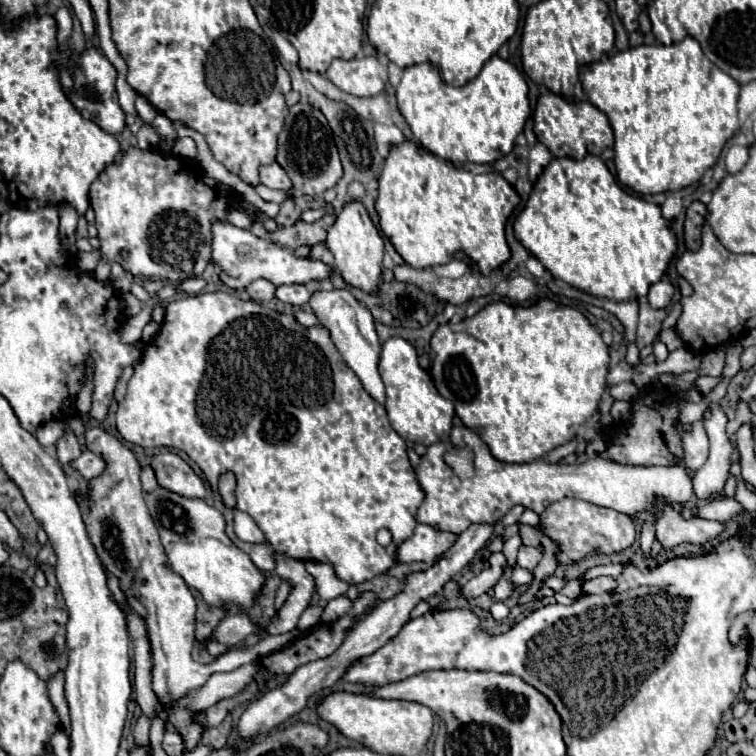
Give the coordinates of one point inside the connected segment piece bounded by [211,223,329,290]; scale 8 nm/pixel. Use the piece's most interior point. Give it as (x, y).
(240, 257)

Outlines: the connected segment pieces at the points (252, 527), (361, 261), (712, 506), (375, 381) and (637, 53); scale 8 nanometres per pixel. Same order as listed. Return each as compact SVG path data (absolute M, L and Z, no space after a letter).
M235 511L235 535L241 541L249 541L249 543L265 543L265 535L261 533L261 529L255 525L255 521L243 513L243 511Z
M357 201L343 207L343 211L337 215L337 221L327 233L327 247L333 253L333 267L343 277L343 281L351 287L357 287L365 293L377 295L381 277L383 277L383 239L373 225L371 217L367 215L365 207Z
M725 499L725 501L707 503L703 507L691 507L691 515L701 517L701 519L711 519L711 521L725 521L735 515L745 515L745 511L737 501Z
M331 289L331 291L315 291L311 295L309 301L313 313L317 315L317 319L321 321L321 325L331 333L331 339L335 343L335 347L339 349L339 353L343 355L345 363L351 367L351 371L359 377L359 381L363 383L363 389L377 401L377 403L385 403L385 385L381 381L381 375L377 371L377 363L379 363L379 353L381 353L381 343L377 339L375 333L375 325L373 325L373 317L367 311L365 305L361 305L347 289L339 291L339 289Z
M693 37L675 45L639 45L619 51L607 61L597 61L580 69L579 79L589 101L609 117L615 133L615 169L617 179L637 193L653 195L663 191L681 191L697 183L713 167L727 139L739 127L737 102L739 83L713 65Z

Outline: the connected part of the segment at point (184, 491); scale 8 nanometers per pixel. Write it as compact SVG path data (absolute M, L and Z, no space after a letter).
M159 453L151 459L151 467L155 471L157 483L183 497L205 497L205 485L203 481L195 475L195 471L175 453Z

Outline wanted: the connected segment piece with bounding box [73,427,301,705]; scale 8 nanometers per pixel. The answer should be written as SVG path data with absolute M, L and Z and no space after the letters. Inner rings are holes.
M97 427L87 429L85 445L89 451L99 453L107 461L107 469L103 475L91 479L91 491L87 501L81 499L77 491L73 491L73 495L81 505L83 521L87 525L89 539L97 549L97 555L107 563L109 573L113 573L121 581L121 589L125 593L129 593L129 581L131 581L131 593L147 609L145 621L147 621L151 653L153 653L153 671L151 671L153 691L157 693L157 699L163 705L175 705L189 691L203 687L211 673L231 672L241 665L255 661L260 655L262 657L285 647L300 637L301 632L298 629L282 635L268 635L245 652L229 650L210 664L193 661L191 649L195 641L195 599L187 583L167 567L167 555L163 553L157 527L151 521L149 509L143 499L139 459L131 449L127 449L115 437L111 437L109 433ZM107 525L115 525L115 529L119 529L119 545L123 545L123 553L119 553L119 561L115 561L115 557L111 557L107 549L103 549L103 529L107 529Z

